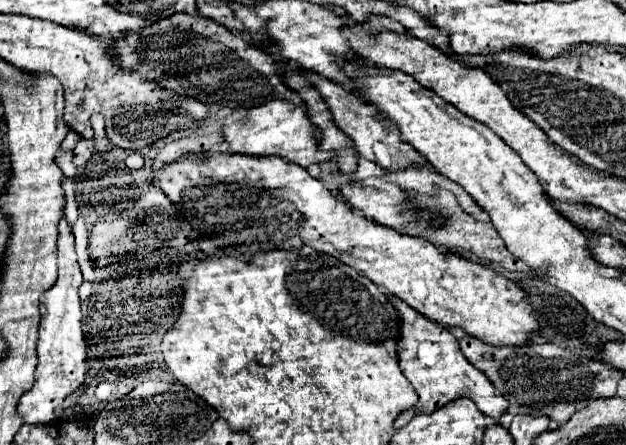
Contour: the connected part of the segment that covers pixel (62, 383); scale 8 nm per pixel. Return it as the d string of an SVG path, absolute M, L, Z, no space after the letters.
M62 218L60 236L58 236L58 280L56 284L44 292L40 298L40 330L38 330L38 366L36 366L36 382L34 386L22 394L18 402L18 416L26 424L50 426L56 422L56 408L64 404L64 400L74 394L86 376L86 344L82 334L82 310L78 298L78 286L82 282L82 272L78 266L78 258L74 252L74 236L68 222Z

